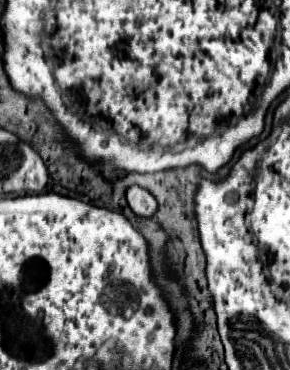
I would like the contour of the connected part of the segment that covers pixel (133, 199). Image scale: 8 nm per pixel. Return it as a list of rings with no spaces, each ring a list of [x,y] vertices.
[[[131,186],[127,190],[127,202],[131,210],[141,218],[153,218],[157,214],[157,200],[141,186]]]

